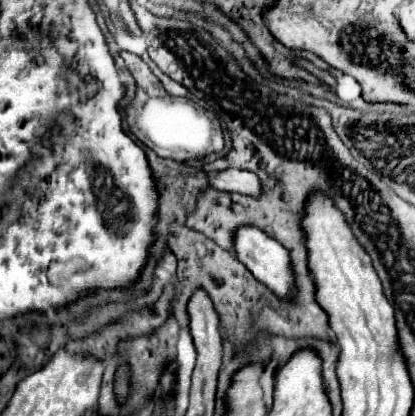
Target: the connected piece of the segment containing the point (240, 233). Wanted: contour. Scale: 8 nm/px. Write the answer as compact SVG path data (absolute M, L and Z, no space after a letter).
M239 226L233 234L233 248L237 260L267 288L273 288L277 296L289 296L289 292L293 292L293 280L289 280L289 252L285 252L277 240L257 226Z

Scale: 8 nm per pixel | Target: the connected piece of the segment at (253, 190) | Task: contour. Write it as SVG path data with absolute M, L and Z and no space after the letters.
M227 168L209 174L209 186L225 192L241 192L247 196L257 196L257 192L261 192L257 174L239 168Z

